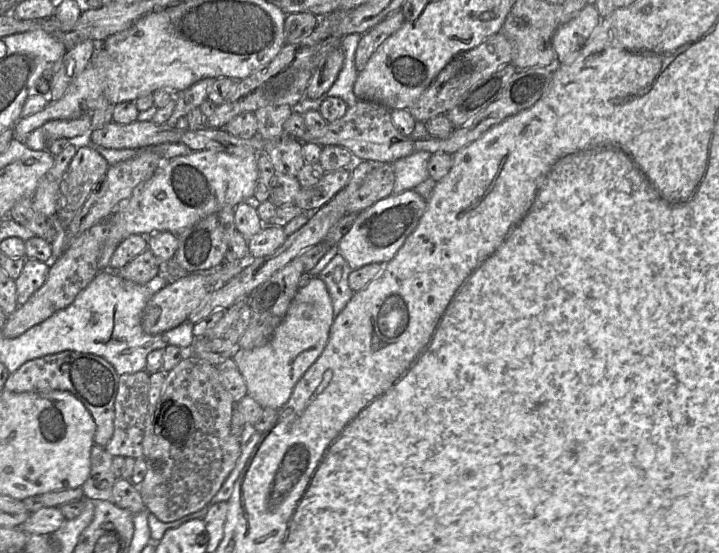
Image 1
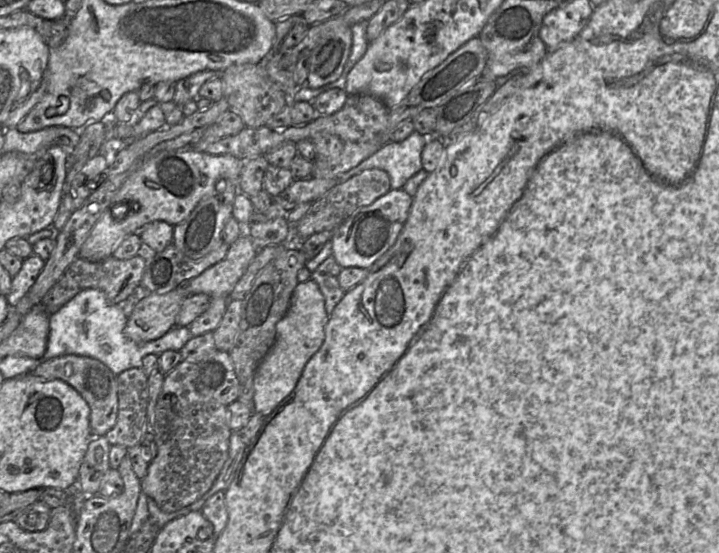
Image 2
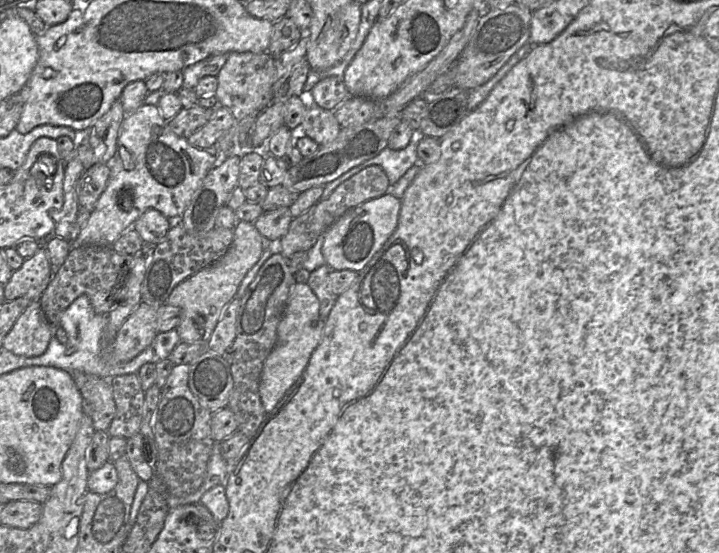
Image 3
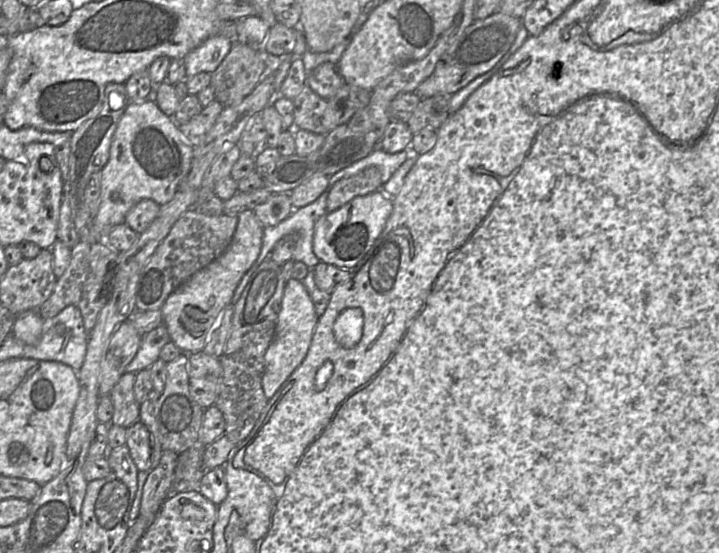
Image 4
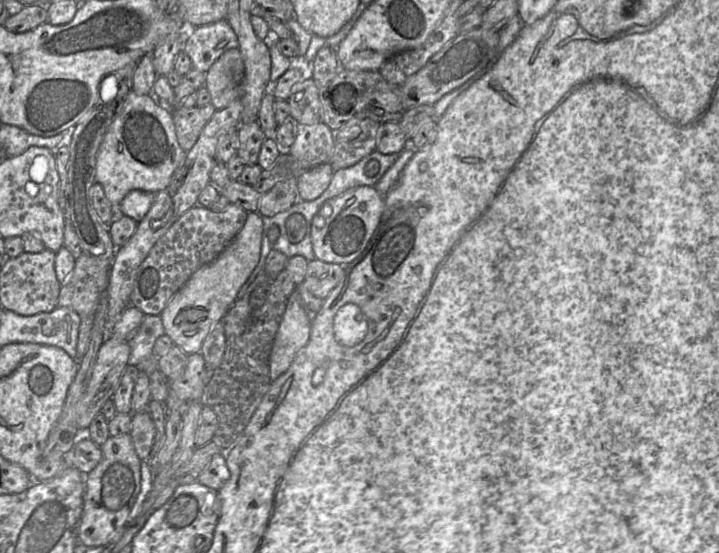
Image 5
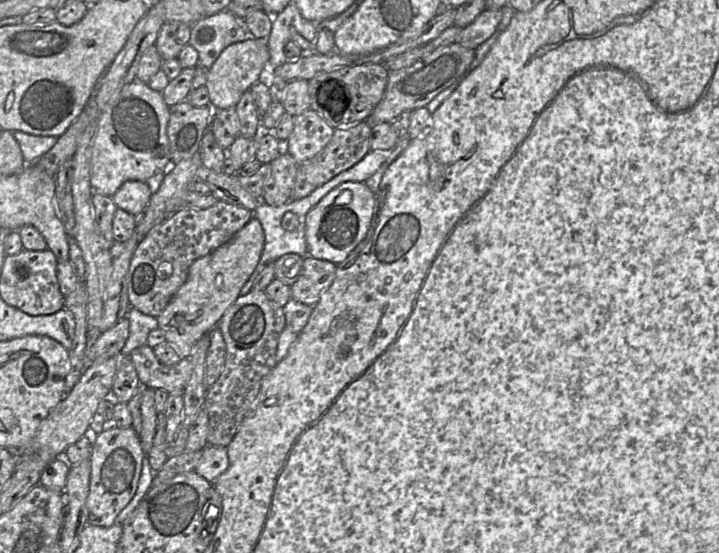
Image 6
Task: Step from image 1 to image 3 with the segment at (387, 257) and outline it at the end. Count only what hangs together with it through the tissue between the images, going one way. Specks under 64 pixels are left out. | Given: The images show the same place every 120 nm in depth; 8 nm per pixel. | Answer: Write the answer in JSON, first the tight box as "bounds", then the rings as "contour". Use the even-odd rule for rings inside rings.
{"bounds":[322,193,401,272],"contour":[[[391,193],[364,202],[337,219],[325,232],[322,254],[331,270],[360,272],[381,249],[398,225],[401,200]]]}

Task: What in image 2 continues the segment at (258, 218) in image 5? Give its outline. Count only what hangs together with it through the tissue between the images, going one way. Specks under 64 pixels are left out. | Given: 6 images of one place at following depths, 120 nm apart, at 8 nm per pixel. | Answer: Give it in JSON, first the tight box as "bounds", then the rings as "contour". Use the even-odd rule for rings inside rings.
{"bounds":[181,233,258,337],"contour":[[[243,233],[234,243],[229,245],[223,260],[181,285],[183,297],[190,297],[195,294],[206,294],[210,297],[210,304],[207,310],[188,325],[192,337],[206,332],[213,332],[217,328],[226,311],[230,293],[246,272],[257,252],[258,250],[251,238],[247,233]]]}

